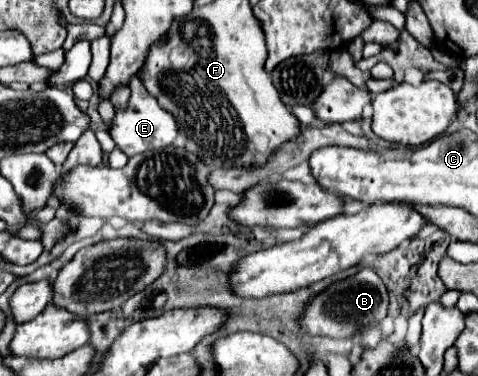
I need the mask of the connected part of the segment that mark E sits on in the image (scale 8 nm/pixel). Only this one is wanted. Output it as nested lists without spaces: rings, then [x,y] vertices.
[[[137,76],[131,78],[129,88],[131,88],[131,100],[129,100],[127,110],[117,110],[115,112],[115,120],[113,120],[113,128],[111,128],[111,136],[113,136],[115,144],[129,158],[137,156],[137,154],[143,154],[147,150],[171,146],[173,140],[177,138],[177,122],[175,122],[175,118],[167,110],[163,110],[153,96],[147,94],[147,90],[143,88],[143,84],[141,84],[141,80]]]

